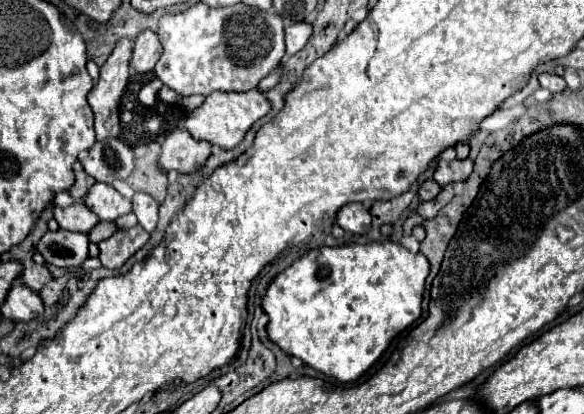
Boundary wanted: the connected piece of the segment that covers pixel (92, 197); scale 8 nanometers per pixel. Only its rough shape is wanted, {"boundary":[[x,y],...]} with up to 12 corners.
{"boundary":[[94,183],[84,203],[102,221],[116,221],[132,203],[106,183]]}

